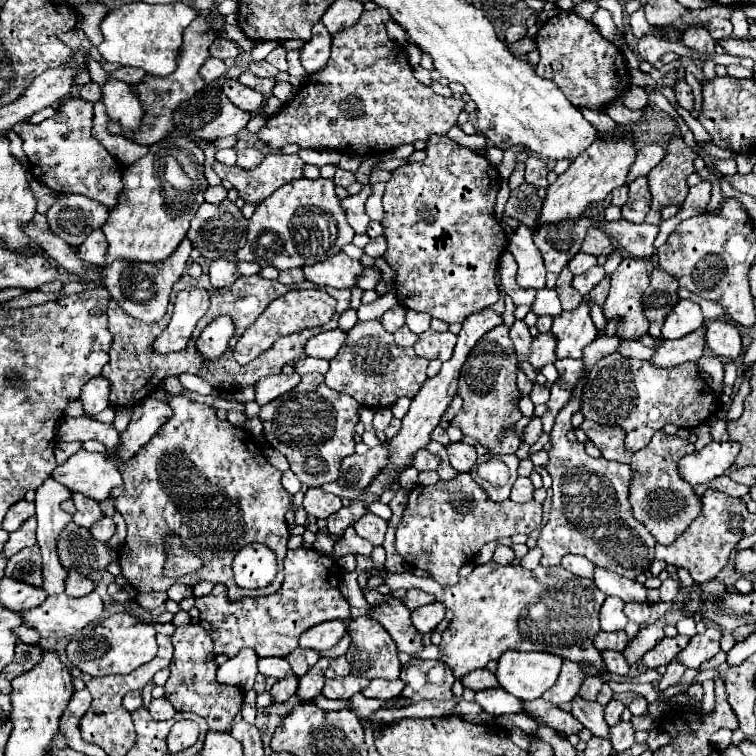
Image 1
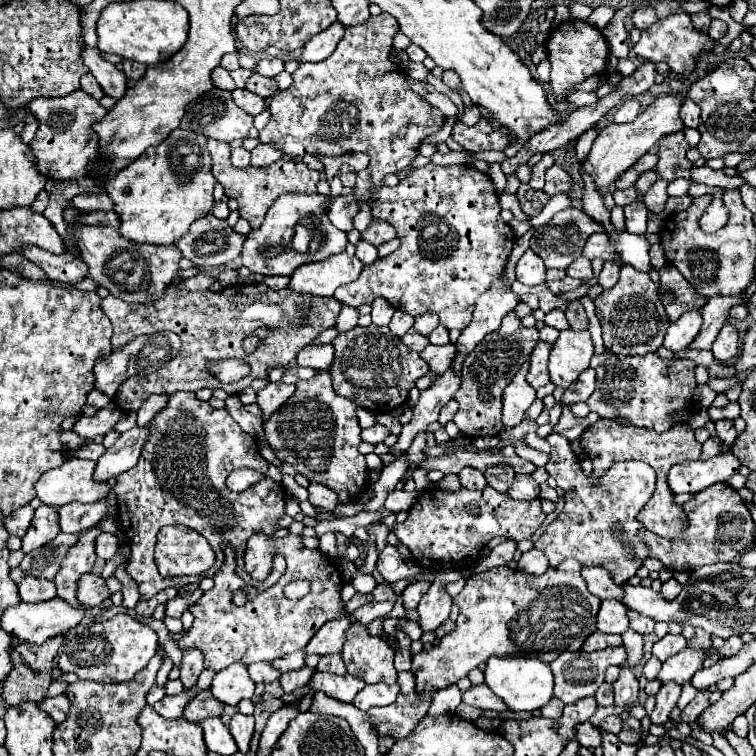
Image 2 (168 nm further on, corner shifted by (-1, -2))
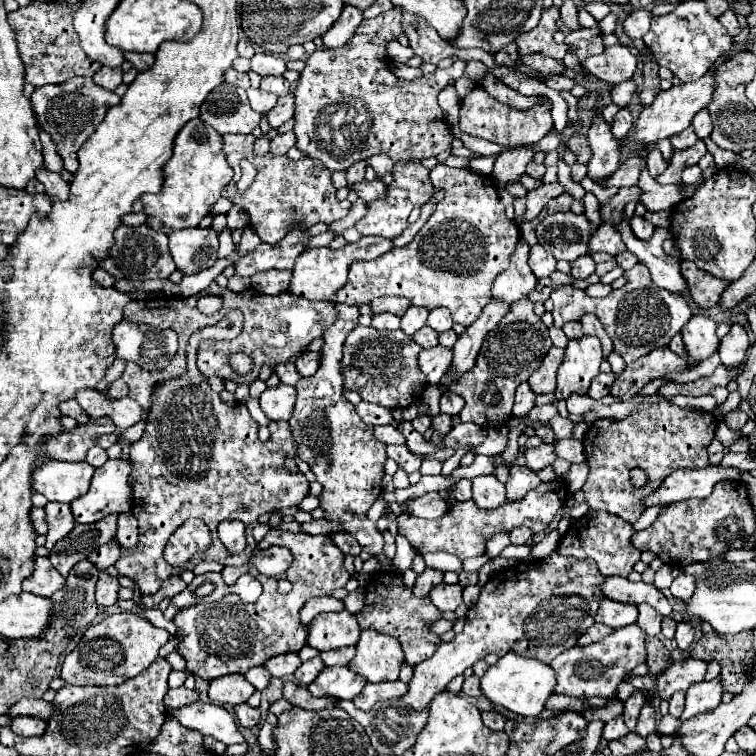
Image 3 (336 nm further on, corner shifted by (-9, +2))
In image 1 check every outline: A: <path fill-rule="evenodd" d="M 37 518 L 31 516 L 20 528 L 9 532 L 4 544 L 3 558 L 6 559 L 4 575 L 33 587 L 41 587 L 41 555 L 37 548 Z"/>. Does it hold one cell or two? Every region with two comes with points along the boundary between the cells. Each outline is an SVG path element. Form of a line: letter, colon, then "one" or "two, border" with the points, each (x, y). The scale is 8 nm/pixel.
A: two, border (36, 545), (24, 547), (6, 560)

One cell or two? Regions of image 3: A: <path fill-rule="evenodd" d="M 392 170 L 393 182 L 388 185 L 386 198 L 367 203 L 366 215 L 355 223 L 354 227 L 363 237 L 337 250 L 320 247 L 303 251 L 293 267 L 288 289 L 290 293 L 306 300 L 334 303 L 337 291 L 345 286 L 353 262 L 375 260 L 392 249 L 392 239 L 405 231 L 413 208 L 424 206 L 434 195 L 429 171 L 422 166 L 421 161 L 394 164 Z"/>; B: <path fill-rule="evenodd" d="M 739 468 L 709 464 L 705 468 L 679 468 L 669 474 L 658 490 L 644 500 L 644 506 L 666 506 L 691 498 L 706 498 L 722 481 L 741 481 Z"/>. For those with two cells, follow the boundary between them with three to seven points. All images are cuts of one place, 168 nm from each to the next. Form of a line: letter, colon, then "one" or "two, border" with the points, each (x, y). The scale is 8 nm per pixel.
A: two, border (363, 236), (379, 235), (391, 239)
B: one

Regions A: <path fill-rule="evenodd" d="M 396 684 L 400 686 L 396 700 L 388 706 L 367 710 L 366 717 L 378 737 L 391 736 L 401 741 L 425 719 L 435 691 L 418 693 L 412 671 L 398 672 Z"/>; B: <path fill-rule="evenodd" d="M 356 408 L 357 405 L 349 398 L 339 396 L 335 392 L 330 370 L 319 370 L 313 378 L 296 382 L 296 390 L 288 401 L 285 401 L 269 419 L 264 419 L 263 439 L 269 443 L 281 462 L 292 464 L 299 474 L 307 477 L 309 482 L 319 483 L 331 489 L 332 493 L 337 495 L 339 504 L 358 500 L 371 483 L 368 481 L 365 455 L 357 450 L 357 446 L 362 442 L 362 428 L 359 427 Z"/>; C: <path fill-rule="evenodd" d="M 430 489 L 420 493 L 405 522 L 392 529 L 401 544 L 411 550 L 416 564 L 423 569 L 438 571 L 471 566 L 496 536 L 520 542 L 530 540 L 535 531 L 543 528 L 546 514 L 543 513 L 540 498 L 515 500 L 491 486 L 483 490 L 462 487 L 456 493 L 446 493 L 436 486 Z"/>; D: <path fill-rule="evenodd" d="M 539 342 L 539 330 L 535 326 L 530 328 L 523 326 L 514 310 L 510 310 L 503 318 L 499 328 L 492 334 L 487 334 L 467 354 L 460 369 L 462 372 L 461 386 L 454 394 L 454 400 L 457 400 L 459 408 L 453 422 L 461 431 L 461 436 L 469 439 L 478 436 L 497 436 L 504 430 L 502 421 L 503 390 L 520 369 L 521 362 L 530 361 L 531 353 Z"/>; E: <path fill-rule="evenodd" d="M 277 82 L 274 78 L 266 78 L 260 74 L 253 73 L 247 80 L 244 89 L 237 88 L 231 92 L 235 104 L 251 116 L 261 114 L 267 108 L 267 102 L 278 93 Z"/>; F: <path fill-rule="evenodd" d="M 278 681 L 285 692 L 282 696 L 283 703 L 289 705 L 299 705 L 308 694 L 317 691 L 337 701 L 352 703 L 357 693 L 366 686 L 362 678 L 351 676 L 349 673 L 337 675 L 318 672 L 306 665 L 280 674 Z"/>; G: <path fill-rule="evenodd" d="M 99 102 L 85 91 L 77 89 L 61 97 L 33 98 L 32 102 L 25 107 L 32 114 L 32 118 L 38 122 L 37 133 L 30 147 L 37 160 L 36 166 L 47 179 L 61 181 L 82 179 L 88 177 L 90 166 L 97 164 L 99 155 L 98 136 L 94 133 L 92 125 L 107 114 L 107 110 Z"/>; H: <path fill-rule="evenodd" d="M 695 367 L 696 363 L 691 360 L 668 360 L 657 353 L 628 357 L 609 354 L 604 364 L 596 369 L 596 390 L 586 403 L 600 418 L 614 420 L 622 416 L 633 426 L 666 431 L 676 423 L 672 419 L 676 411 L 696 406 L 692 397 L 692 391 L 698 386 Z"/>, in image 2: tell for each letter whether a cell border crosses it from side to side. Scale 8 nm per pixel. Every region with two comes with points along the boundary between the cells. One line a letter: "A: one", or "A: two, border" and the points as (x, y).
A: one
B: one
C: one
D: one
E: two, border (244, 89), (256, 93), (266, 102)
F: two, border (316, 671), (304, 685), (295, 691), (285, 693)
G: one
H: one

